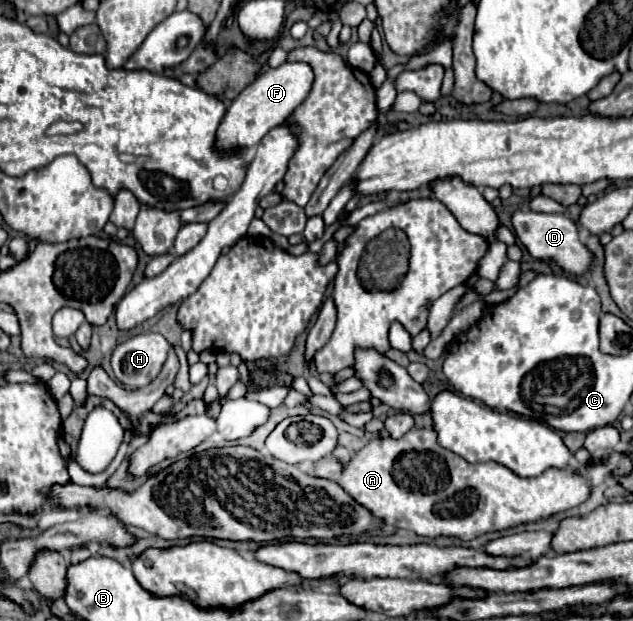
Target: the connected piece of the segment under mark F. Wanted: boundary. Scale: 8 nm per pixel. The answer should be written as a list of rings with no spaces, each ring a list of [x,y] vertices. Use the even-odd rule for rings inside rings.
[[[285,61],[275,69],[261,73],[243,93],[231,101],[217,133],[219,149],[247,149],[261,141],[265,133],[281,125],[309,95],[313,85],[313,69],[305,61]]]

